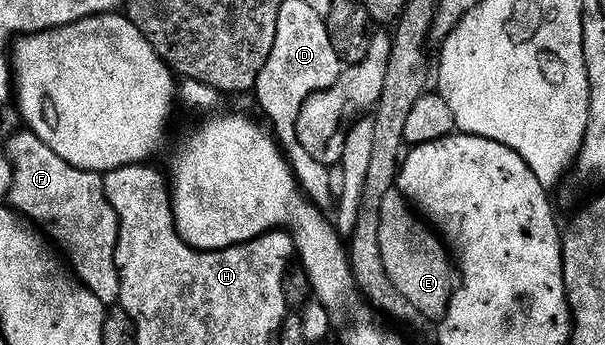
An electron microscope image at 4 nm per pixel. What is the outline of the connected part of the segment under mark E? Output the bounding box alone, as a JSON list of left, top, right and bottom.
[379,188,456,320]

